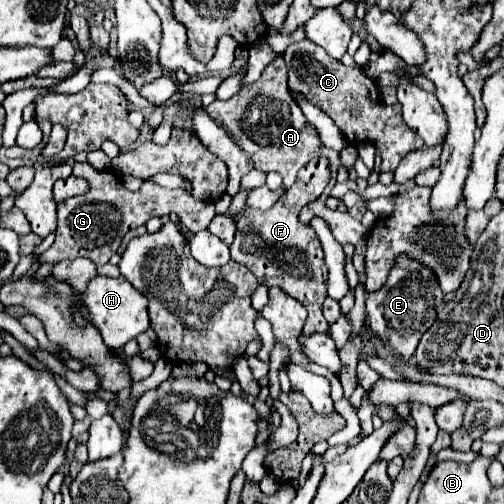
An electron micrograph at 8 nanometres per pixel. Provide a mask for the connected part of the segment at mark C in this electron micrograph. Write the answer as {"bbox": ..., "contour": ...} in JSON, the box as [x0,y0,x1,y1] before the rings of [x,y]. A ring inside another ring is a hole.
{"bbox":[284,39,424,171],"contour":[[[310,39],[288,45],[284,51],[284,61],[288,65],[290,91],[300,91],[310,103],[318,105],[326,115],[330,115],[350,145],[372,143],[382,157],[382,171],[396,171],[398,163],[410,151],[416,151],[424,145],[422,139],[410,127],[406,127],[400,103],[382,103],[376,81],[370,79],[364,69],[342,65],[322,47],[310,43]]]}

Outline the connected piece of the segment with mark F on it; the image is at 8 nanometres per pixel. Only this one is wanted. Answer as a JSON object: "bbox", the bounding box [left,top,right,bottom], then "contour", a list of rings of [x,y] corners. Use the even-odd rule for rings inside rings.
{"bbox":[230,157,330,335],"contour":[[[314,157],[296,177],[294,187],[290,187],[280,201],[274,203],[268,211],[248,209],[236,221],[236,237],[230,245],[232,261],[246,265],[258,279],[260,285],[280,287],[284,293],[300,301],[308,311],[308,321],[302,329],[302,335],[326,333],[328,321],[322,315],[322,303],[326,299],[326,265],[324,251],[314,229],[300,221],[300,209],[316,199],[330,181],[330,161],[326,157]]]}

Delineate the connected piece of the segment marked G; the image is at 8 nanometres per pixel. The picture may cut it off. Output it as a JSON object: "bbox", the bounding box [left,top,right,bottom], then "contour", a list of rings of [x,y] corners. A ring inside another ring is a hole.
{"bbox":[40,161,216,265],"contour":[[[88,161],[74,163],[74,175],[86,179],[90,189],[84,195],[76,195],[58,203],[56,241],[46,253],[40,255],[40,263],[88,257],[96,265],[104,265],[118,251],[124,235],[130,229],[144,225],[150,217],[176,213],[182,219],[182,223],[188,227],[188,231],[198,233],[206,229],[212,217],[216,215],[214,203],[196,201],[192,193],[188,193],[186,189],[164,189],[150,179],[142,185],[140,191],[132,193],[122,185],[122,179],[116,173],[112,173],[110,169],[106,171],[94,169]]]}

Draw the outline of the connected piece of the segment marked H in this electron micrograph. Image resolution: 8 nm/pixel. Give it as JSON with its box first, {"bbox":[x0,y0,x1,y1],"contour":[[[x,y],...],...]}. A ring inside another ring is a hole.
{"bbox":[82,277,150,349],"contour":[[[96,277],[88,283],[88,289],[82,293],[82,301],[88,307],[92,323],[102,333],[102,339],[108,347],[120,349],[130,339],[136,339],[140,333],[150,329],[150,315],[148,315],[148,299],[146,295],[138,293],[124,277]]]}

